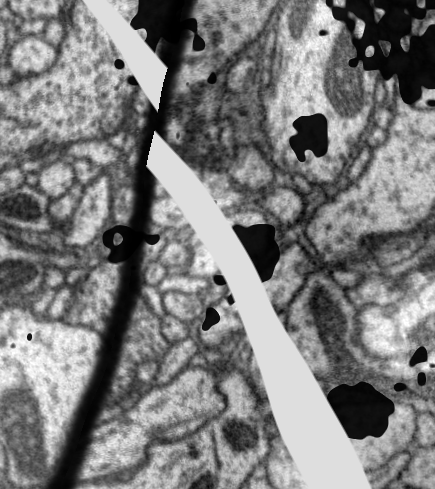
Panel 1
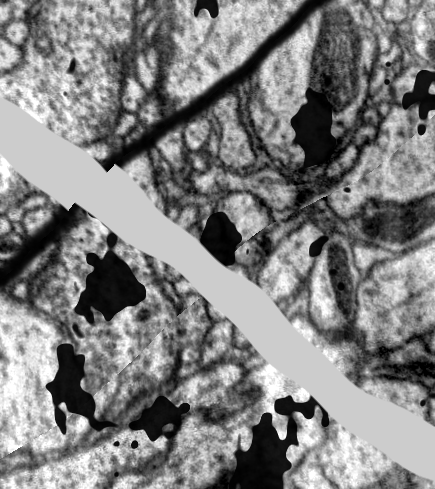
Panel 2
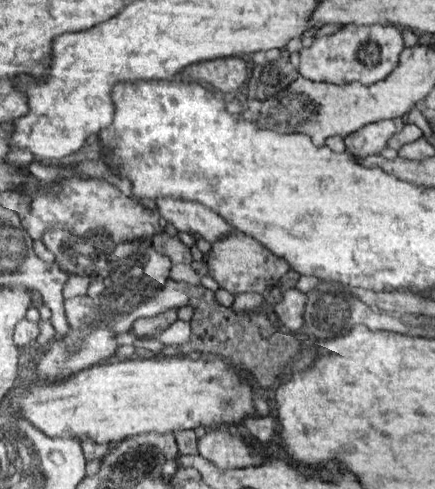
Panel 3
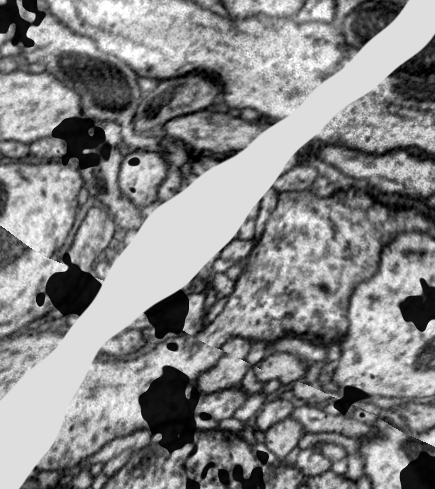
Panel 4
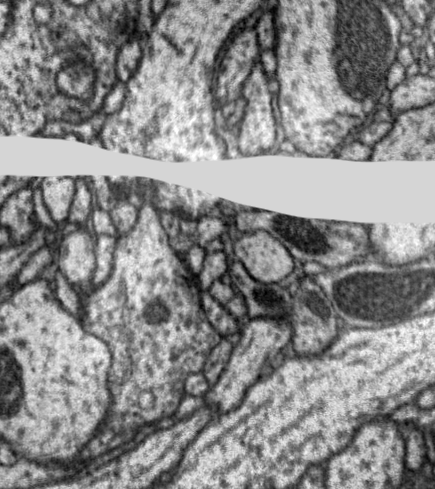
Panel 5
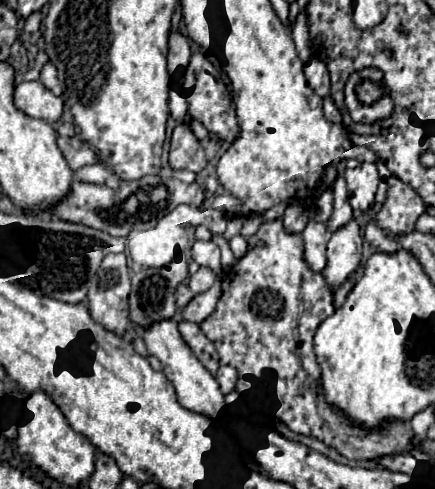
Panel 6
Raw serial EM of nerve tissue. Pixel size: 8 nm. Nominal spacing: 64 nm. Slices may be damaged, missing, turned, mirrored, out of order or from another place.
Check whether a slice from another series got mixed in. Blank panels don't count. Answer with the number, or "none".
3

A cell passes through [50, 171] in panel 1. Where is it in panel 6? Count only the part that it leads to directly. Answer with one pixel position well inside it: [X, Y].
[362, 182]

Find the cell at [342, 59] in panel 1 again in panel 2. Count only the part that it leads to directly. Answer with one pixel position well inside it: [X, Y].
[314, 49]

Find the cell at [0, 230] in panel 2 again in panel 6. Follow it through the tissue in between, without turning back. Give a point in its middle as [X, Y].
[397, 217]

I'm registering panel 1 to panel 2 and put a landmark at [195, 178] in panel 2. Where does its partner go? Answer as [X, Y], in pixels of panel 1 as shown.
[169, 207]

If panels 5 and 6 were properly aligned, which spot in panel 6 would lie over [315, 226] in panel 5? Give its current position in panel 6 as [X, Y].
[132, 192]

